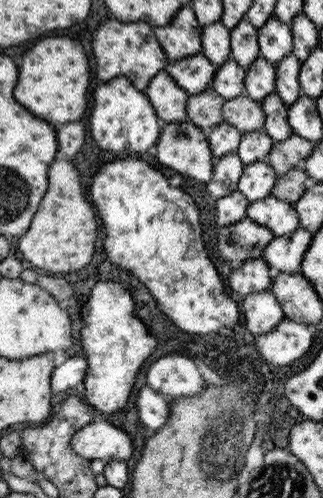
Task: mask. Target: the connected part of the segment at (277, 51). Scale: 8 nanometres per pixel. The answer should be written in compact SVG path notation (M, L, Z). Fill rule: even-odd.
M274 16L266 19L262 27L256 28L256 33L258 34L259 55L272 65L293 51L290 27L278 21Z

